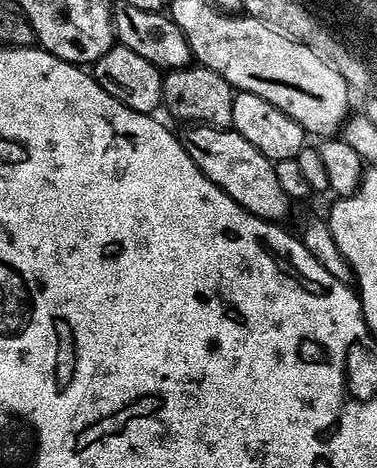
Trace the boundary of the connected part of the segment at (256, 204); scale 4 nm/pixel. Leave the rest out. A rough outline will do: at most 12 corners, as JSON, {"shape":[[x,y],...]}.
{"shape":[[227,127],[180,144],[213,188],[262,221],[287,217],[273,160]]}

